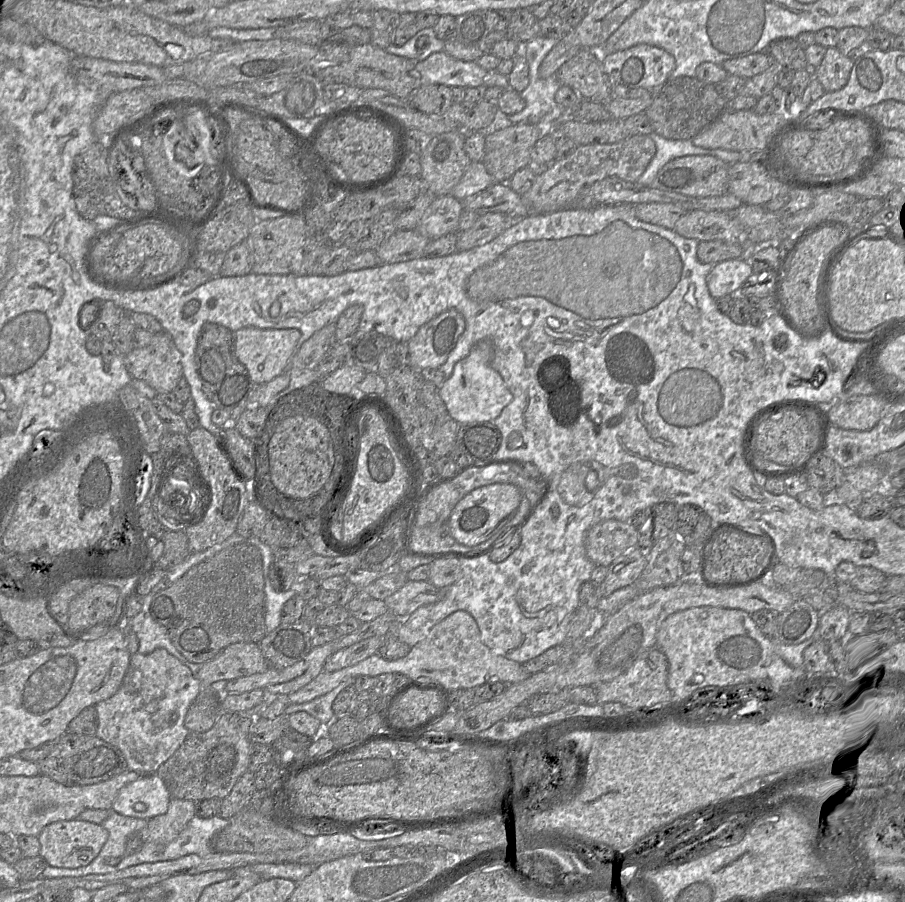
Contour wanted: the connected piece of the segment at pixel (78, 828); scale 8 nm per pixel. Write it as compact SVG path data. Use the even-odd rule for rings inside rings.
M78 819L58 821L47 826L37 837L41 856L49 866L78 868L90 864L101 851L108 838L108 831L100 824Z

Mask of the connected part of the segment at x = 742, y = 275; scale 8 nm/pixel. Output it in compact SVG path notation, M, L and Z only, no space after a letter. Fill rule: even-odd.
M729 259L714 264L706 278L707 287L712 298L719 299L738 291L754 272L750 260Z

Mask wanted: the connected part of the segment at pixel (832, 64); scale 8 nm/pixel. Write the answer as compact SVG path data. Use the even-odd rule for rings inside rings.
M839 45L828 46L822 63L814 70L826 92L844 87L850 79L855 58L844 52Z

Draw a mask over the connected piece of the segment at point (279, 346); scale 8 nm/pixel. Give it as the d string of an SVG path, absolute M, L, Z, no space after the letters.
M243 327L235 331L235 353L247 368L251 379L256 384L263 384L283 373L296 352L296 345L301 333L296 328L257 328Z

